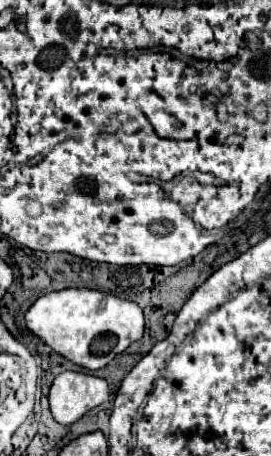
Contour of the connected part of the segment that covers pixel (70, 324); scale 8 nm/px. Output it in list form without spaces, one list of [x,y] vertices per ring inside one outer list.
[[[80,287],[40,295],[26,311],[26,327],[62,357],[96,371],[144,335],[144,315],[134,301]]]

